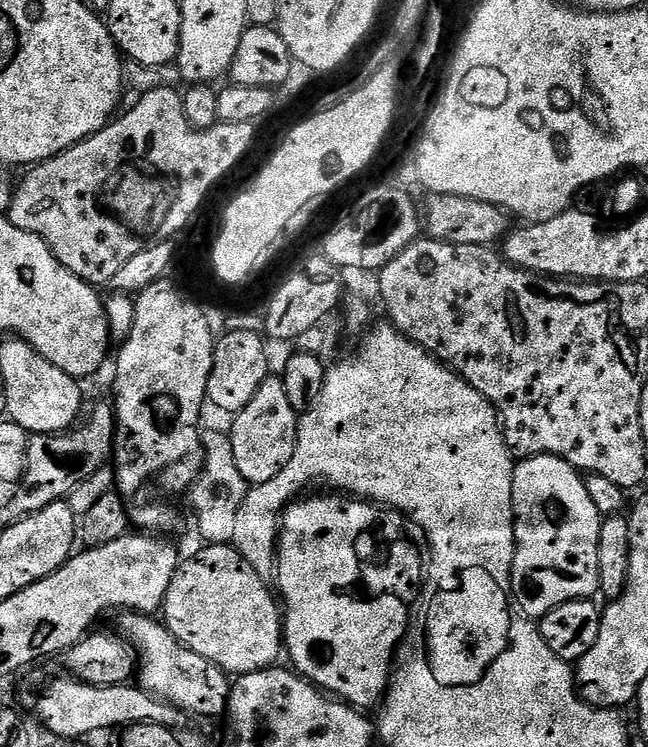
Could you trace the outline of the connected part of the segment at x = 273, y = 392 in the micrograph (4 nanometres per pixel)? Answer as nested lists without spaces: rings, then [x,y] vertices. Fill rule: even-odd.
[[[276,374],[269,375],[268,379],[262,382],[262,386],[258,386],[258,394],[254,394],[254,398],[250,398],[250,402],[242,411],[235,413],[230,433],[234,465],[237,466],[248,486],[265,484],[270,482],[270,478],[278,478],[278,474],[282,474],[286,462],[290,462],[290,458],[294,458],[297,423],[298,413],[294,410],[294,406],[290,406],[290,398],[286,398],[286,386],[283,379]]]

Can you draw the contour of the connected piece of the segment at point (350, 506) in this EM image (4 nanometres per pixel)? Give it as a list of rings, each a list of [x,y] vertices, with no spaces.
[[[344,494],[328,495],[332,496],[297,499],[284,509],[278,524],[274,584],[282,601],[282,644],[286,649],[286,656],[292,659],[291,667],[311,684],[343,700],[345,704],[352,705],[353,708],[375,709],[388,691],[398,649],[405,643],[406,638],[400,635],[400,632],[372,632],[368,624],[360,624],[360,616],[364,616],[364,620],[368,620],[368,616],[404,616],[404,608],[400,608],[396,600],[380,600],[380,604],[356,604],[356,600],[348,596],[348,584],[356,580],[352,540],[358,539],[361,528],[367,528],[370,514],[365,500],[349,498]]]

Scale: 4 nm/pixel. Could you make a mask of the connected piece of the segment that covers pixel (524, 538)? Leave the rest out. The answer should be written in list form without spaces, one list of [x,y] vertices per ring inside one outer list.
[[[530,456],[512,469],[512,514],[516,517],[516,553],[512,567],[514,604],[532,622],[571,600],[586,600],[600,591],[598,534],[602,517],[584,485],[584,476],[557,456]]]

